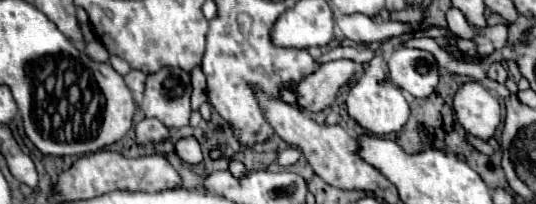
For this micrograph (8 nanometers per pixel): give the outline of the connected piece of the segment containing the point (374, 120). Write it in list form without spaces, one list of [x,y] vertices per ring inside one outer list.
[[[430,25],[423,27],[416,31],[404,33],[400,36],[391,38],[386,42],[375,42],[372,46],[366,46],[366,48],[374,49],[375,59],[369,63],[369,71],[365,71],[365,75],[351,87],[349,95],[347,95],[347,111],[349,115],[367,131],[367,133],[373,133],[373,135],[387,135],[387,133],[395,133],[395,131],[401,131],[403,125],[407,123],[409,119],[409,105],[401,93],[401,89],[391,83],[388,76],[388,63],[389,57],[399,47],[403,46],[403,40],[411,40],[413,38],[450,38],[448,30],[436,26]]]

